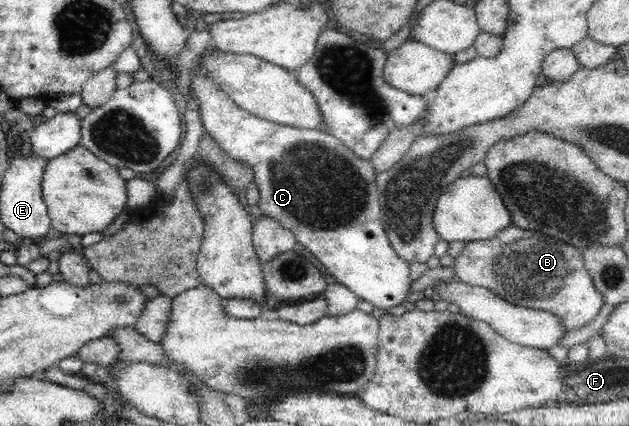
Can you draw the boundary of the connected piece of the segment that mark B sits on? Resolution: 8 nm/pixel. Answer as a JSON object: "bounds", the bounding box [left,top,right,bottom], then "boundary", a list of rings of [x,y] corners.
{"bounds":[453,225,603,331],"boundary":[[[514,225],[492,239],[466,242],[453,269],[462,283],[486,287],[514,305],[554,313],[570,331],[588,325],[603,306],[602,294],[593,284],[580,250]]]}

